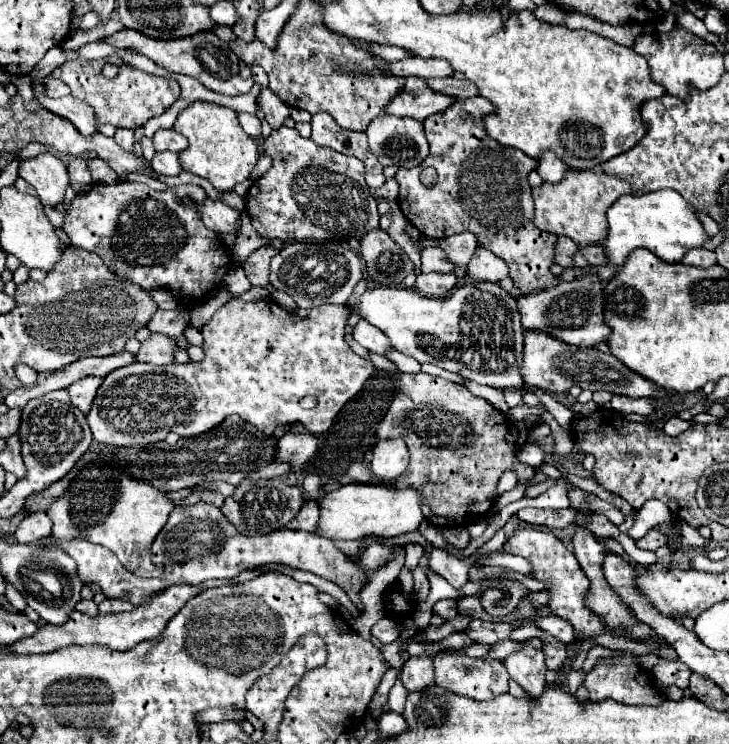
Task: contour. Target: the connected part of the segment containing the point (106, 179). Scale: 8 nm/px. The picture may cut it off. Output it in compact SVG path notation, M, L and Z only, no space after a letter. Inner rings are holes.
M92 159L88 169L90 169L94 181L100 181L100 183L114 183L114 181L118 181L116 171L102 159Z

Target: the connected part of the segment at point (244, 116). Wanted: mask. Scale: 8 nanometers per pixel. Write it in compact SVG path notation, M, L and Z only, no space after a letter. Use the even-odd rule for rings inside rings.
M238 113L238 119L240 119L240 125L242 129L252 137L252 139L258 139L262 135L262 127L260 127L260 119L256 115L248 115L248 113Z

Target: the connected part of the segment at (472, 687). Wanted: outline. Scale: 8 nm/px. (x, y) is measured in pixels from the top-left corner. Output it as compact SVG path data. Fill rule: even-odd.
M440 651L434 657L434 681L440 687L446 687L448 691L454 691L458 695L466 695L478 701L488 701L494 699L500 693L508 691L508 671L502 665L502 661L498 659L490 659L490 657L468 657L464 653L456 653L456 651Z

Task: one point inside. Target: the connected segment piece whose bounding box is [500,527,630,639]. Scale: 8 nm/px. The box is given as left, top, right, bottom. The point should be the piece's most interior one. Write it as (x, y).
(552, 563)

